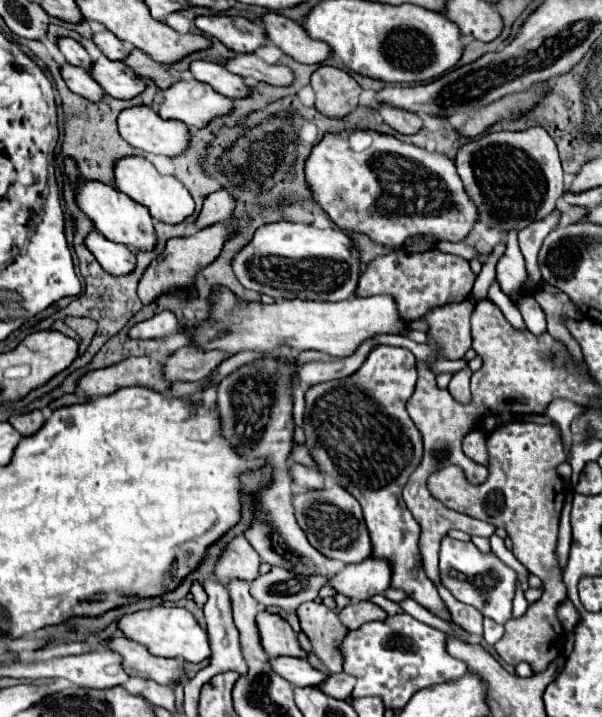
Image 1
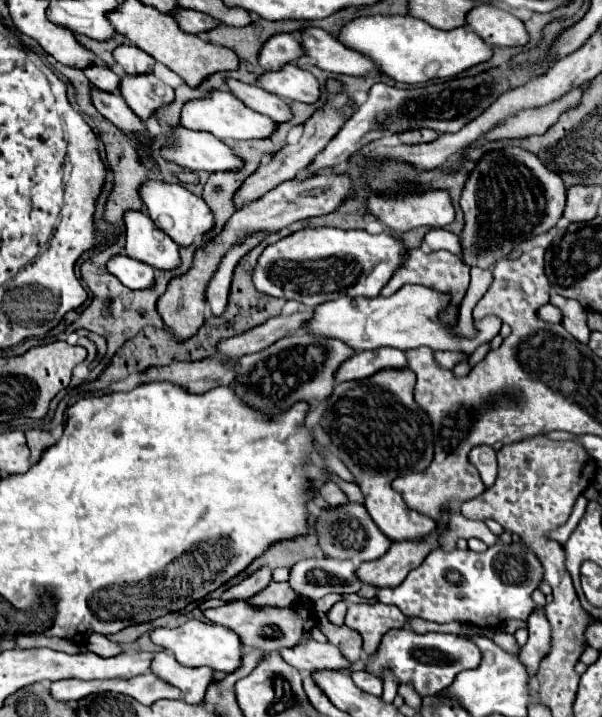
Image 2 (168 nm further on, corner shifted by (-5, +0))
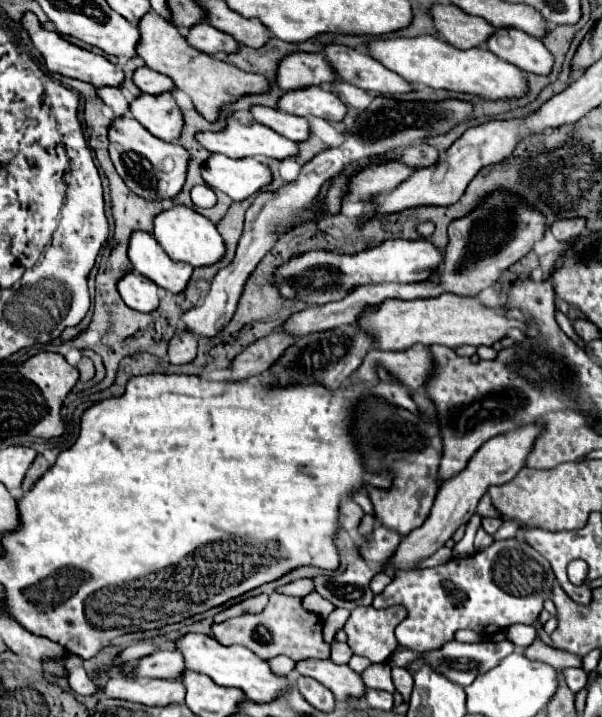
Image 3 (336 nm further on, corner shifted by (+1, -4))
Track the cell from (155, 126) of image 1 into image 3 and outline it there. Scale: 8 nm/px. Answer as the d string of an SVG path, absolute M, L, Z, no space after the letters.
M212 153L202 167L204 181L226 193L234 201L244 201L272 183L272 171L258 159L230 159L220 153Z

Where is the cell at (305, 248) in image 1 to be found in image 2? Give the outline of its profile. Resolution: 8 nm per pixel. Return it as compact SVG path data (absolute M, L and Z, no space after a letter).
M334 227L300 229L262 251L252 279L260 293L294 299L308 307L318 307L344 295L350 299L378 297L380 289L402 263L404 253L402 243L388 233L372 235L364 229L344 231Z

